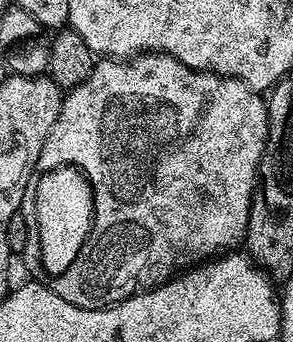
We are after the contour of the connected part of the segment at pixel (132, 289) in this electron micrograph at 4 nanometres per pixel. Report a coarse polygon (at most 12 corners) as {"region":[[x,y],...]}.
{"region":[[166,53],[63,96],[92,175],[52,288],[102,309],[237,250],[267,98]]}

